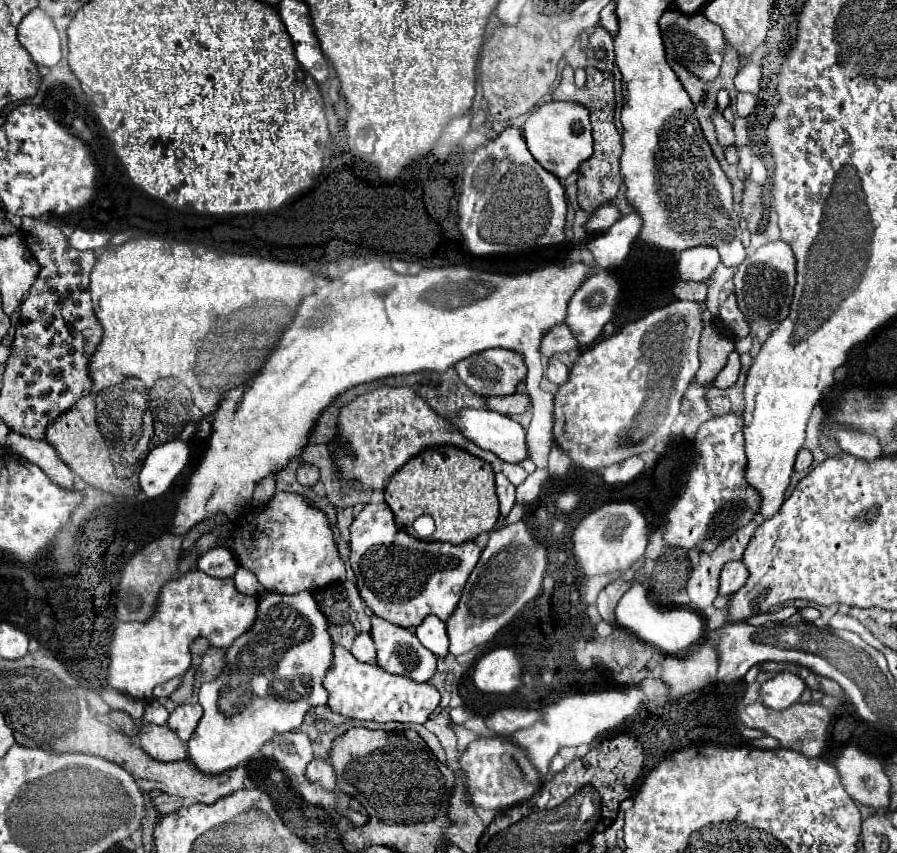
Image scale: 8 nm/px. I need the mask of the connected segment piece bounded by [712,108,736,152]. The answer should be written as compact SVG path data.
M716 108L712 112L712 122L716 126L716 136L718 136L718 144L722 146L722 150L726 152L734 142L736 142L736 132L734 132L734 126L722 116L722 112Z

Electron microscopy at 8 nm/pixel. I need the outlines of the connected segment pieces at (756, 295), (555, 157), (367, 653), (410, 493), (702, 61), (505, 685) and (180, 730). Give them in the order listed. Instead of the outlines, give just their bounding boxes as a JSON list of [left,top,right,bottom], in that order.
[[734,240,796,326],[522,100,592,180],[350,632,376,662],[386,446,498,542],[660,10,726,82],[472,648,522,696],[166,704,202,742]]

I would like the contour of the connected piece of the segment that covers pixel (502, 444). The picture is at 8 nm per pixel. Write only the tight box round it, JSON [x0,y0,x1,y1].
[446,408,526,464]

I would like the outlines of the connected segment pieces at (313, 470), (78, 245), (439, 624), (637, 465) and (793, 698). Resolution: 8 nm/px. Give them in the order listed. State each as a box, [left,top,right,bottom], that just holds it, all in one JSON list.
[[296,464,320,488],[68,228,112,250],[416,616,448,656],[602,456,644,484],[760,672,806,712]]

